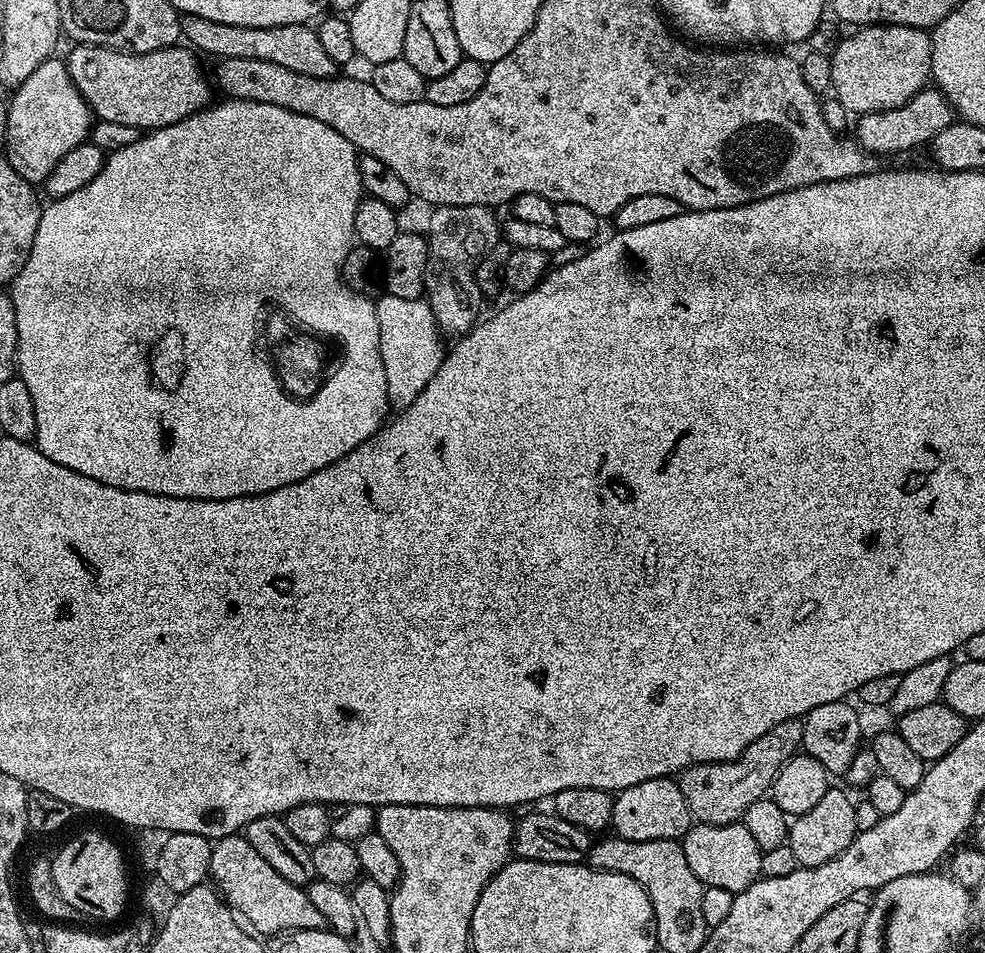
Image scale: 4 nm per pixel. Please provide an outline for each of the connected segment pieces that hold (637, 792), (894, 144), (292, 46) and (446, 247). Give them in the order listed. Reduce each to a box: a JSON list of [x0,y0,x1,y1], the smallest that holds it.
[[611,776,693,840],[854,86,954,157],[180,15,338,78],[424,204,502,338]]

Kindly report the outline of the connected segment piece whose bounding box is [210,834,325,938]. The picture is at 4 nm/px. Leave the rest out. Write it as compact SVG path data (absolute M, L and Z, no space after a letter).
M243 834L223 836L213 843L210 880L225 904L234 913L244 915L248 919L247 927L261 937L325 927L322 910L317 910L314 902L310 902L307 891L301 885L282 878L282 874L278 874L278 870L274 870L274 866L270 866L254 846L250 846Z

